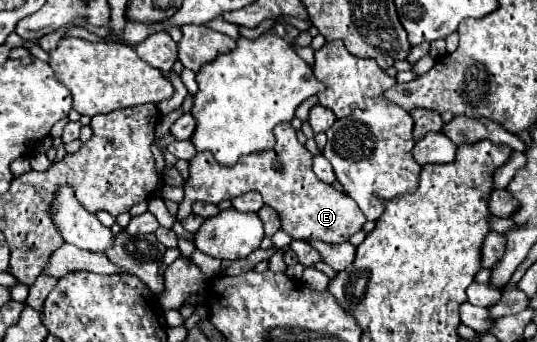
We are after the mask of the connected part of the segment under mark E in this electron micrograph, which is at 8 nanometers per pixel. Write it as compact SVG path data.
M279 124L275 126L275 146L271 150L263 150L263 154L250 154L244 156L235 164L235 166L219 166L213 158L213 154L197 154L191 162L189 162L189 180L185 182L185 198L179 204L179 214L177 220L187 218L187 214L191 212L193 202L201 200L201 202L211 202L211 204L221 204L223 200L231 200L239 194L243 194L245 190L257 190L263 196L263 202L267 206L271 206L279 218L281 218L281 230L285 230L291 238L295 240L323 240L329 244L339 244L349 240L355 232L359 232L363 228L363 224L367 222L365 214L359 210L359 206L343 192L337 192L333 186L321 182L319 178L315 178L315 172L311 170L311 152L297 140L297 132L293 130L291 124Z

